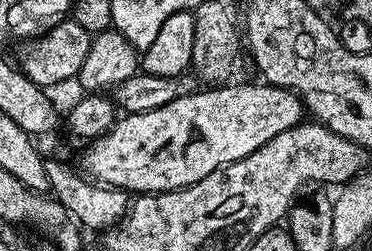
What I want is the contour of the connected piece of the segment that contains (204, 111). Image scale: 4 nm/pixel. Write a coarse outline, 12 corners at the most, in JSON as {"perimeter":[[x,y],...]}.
{"perimeter":[[214,85],[125,114],[80,169],[187,188],[303,121],[278,86]]}

